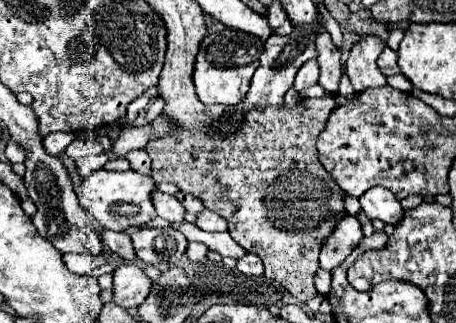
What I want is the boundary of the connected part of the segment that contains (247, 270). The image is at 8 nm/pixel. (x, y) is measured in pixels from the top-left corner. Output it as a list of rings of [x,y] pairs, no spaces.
[[[245,253],[239,263],[237,263],[237,269],[245,275],[263,275],[263,263],[257,255],[251,255],[251,253]]]

